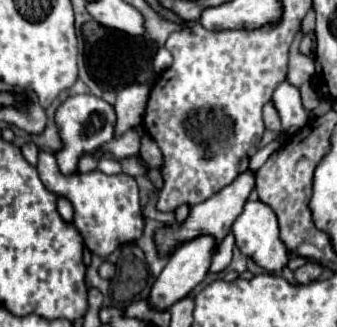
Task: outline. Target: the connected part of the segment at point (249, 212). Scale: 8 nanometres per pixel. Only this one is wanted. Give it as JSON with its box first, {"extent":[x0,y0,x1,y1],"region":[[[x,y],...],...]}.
{"extent":[232,200,288,272],"region":[[[256,200],[256,202],[246,202],[242,214],[234,220],[232,224],[232,234],[236,238],[236,246],[240,248],[242,254],[246,254],[248,258],[252,258],[260,268],[268,270],[268,272],[278,272],[288,264],[288,250],[282,244],[280,236],[278,236],[278,222],[276,222],[276,214],[270,206],[266,206],[264,202]]]}

